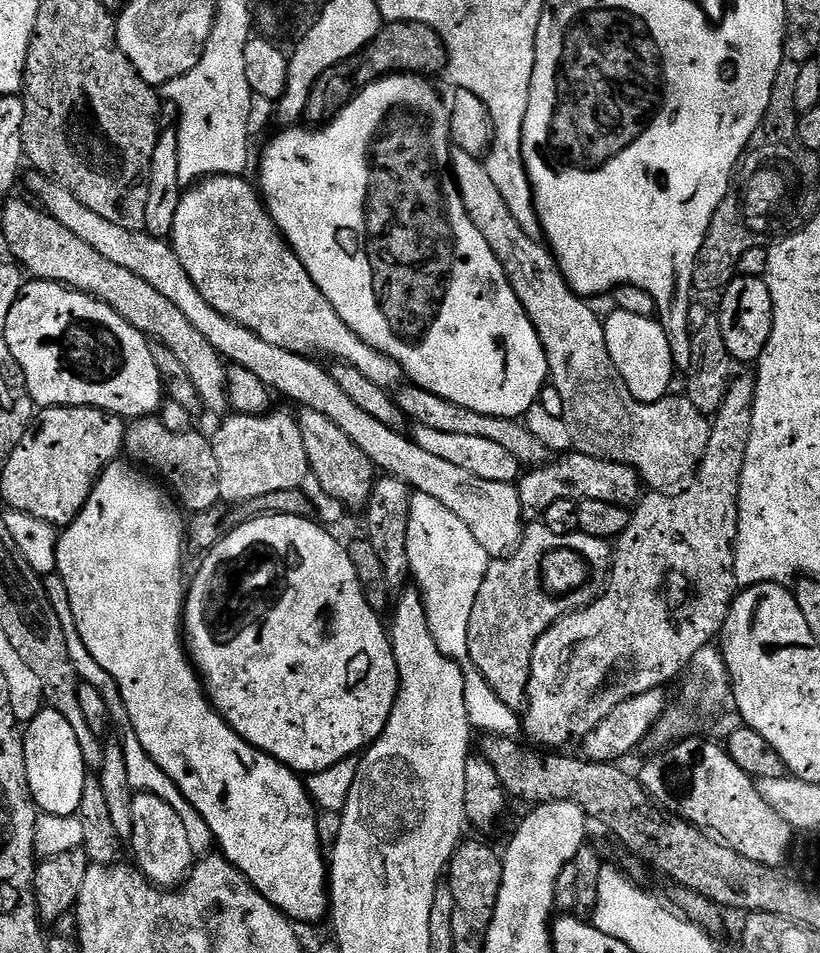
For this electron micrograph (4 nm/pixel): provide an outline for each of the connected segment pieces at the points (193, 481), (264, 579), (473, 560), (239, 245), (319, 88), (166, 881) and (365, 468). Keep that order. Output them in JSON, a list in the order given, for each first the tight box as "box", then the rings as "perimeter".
[{"box":[123,415,221,514],"perimeter":[[[151,415],[133,419],[124,433],[123,451],[129,452],[137,465],[159,477],[167,491],[178,501],[179,507],[188,514],[205,512],[221,503],[218,458],[212,449],[211,439],[196,431],[168,430],[162,426],[160,419]]]},{"box":[186,516,400,774],"perimeter":[[[259,516],[239,524],[218,546],[206,553],[207,559],[216,560],[208,577],[204,580],[204,593],[200,596],[200,608],[204,612],[272,612],[268,620],[260,624],[260,628],[248,628],[244,636],[236,636],[230,644],[212,644],[212,638],[205,629],[206,624],[200,620],[192,634],[192,640],[186,644],[190,659],[206,689],[206,695],[212,702],[213,708],[220,713],[234,731],[246,743],[252,744],[260,752],[272,756],[279,764],[286,765],[297,774],[321,772],[338,762],[363,753],[378,737],[390,718],[390,710],[396,701],[396,691],[400,685],[398,666],[394,658],[389,629],[382,621],[381,613],[375,612],[366,602],[366,595],[359,584],[355,566],[350,560],[350,554],[343,543],[341,545],[331,536],[327,527],[321,526],[312,518],[294,518],[293,516]]]},{"box":[406,492,490,661],"perimeter":[[[416,492],[410,502],[410,534],[406,538],[406,550],[410,554],[410,576],[424,598],[426,618],[430,622],[430,634],[434,634],[434,642],[438,642],[442,654],[446,654],[451,660],[467,661],[470,613],[474,610],[474,598],[478,598],[482,578],[486,578],[490,557],[486,550],[482,550],[482,546],[478,546],[478,538],[470,534],[470,526],[466,526],[462,518],[446,510],[446,506],[438,502],[438,498],[430,498],[430,494],[421,492]]]},{"box":[170,175,402,389],"perimeter":[[[243,175],[207,177],[191,185],[178,202],[178,214],[174,214],[170,243],[182,262],[182,270],[190,274],[190,282],[194,282],[198,294],[202,294],[202,298],[206,298],[214,310],[246,326],[258,334],[258,338],[274,346],[301,354],[321,352],[324,356],[333,356],[333,361],[354,366],[354,370],[370,378],[374,386],[395,389],[401,383],[399,380],[402,380],[400,365],[378,350],[366,346],[366,342],[358,338],[358,334],[354,334],[354,330],[350,330],[342,318],[338,318],[338,310],[334,310],[322,290],[318,290],[306,266],[302,266],[296,252],[272,221],[272,215],[264,207],[261,193],[253,185],[252,189],[244,179]]]},{"box":[303,20,448,126],"perimeter":[[[398,20],[388,22],[380,29],[379,35],[364,47],[358,54],[343,60],[338,66],[326,70],[310,94],[310,102],[304,108],[303,119],[312,126],[323,126],[336,113],[356,97],[366,86],[383,76],[422,76],[436,78],[448,66],[448,48],[436,31],[422,22]]]},{"box":[130,792,194,886],"perimeter":[[[136,792],[132,797],[130,814],[134,817],[134,834],[130,841],[136,855],[135,867],[139,868],[157,886],[179,886],[192,871],[194,854],[186,835],[186,826],[178,818],[178,810],[149,792]]]},{"box":[298,408,378,509],"perimeter":[[[304,408],[301,413],[298,419],[302,430],[302,442],[306,442],[311,475],[316,476],[322,490],[326,490],[326,494],[330,494],[332,498],[338,498],[338,502],[342,502],[345,509],[363,509],[372,493],[372,485],[378,479],[376,465],[370,462],[370,458],[366,458],[366,454],[362,454],[362,450],[358,450],[358,446],[354,446],[354,442],[350,442],[346,430],[330,422],[326,414],[318,414],[318,410],[309,408]]]}]

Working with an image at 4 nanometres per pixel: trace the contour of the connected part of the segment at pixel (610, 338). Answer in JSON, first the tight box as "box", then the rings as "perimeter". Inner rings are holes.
{"box":[604,310,674,404],"perimeter":[[[612,310],[604,320],[604,333],[606,350],[610,350],[610,358],[618,374],[622,374],[622,382],[626,382],[630,394],[634,394],[634,398],[644,404],[665,399],[670,392],[668,387],[672,384],[674,361],[663,323],[650,316]]]}

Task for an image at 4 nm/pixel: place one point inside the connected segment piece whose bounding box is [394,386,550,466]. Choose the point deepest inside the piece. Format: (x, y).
(426, 410)

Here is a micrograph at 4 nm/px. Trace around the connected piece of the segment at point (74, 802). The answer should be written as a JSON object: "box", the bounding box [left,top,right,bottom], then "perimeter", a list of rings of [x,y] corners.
{"box":[22,707,86,816],"perimeter":[[[43,707],[33,720],[27,721],[22,732],[24,738],[24,761],[26,762],[26,778],[30,786],[30,794],[37,809],[46,816],[74,816],[80,811],[82,790],[86,777],[86,765],[82,746],[78,746],[78,738],[70,727],[70,722],[58,710]]]}

